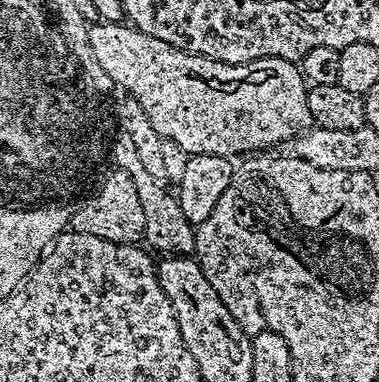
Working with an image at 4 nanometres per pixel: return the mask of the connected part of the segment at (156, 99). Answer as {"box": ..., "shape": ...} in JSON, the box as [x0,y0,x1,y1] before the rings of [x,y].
{"box":[88,21,313,160],"shape":[[[106,21],[99,25],[89,25],[88,30],[91,47],[102,68],[116,84],[124,85],[129,90],[127,93],[140,102],[161,137],[174,140],[174,144],[190,156],[213,154],[232,160],[235,154],[252,156],[257,152],[268,152],[271,146],[291,143],[313,121],[308,107],[308,86],[300,75],[301,67],[295,62],[287,62],[285,58],[259,58],[238,64],[219,62],[174,48],[131,25]]]}

